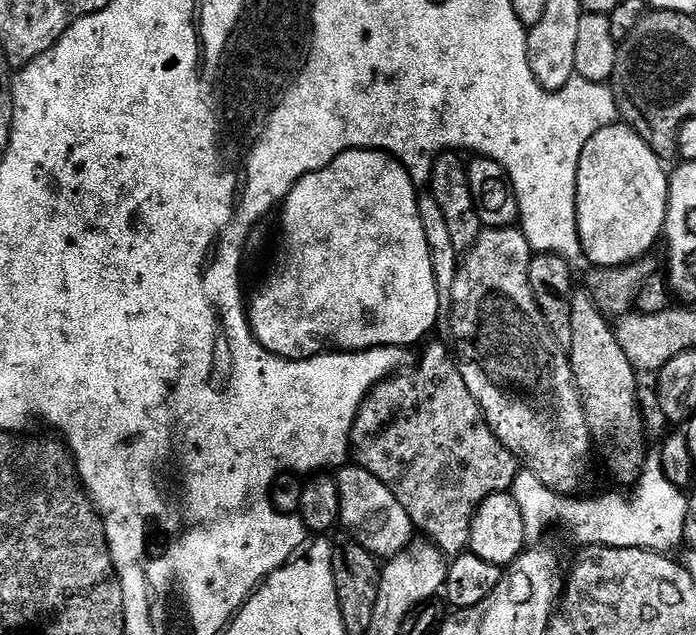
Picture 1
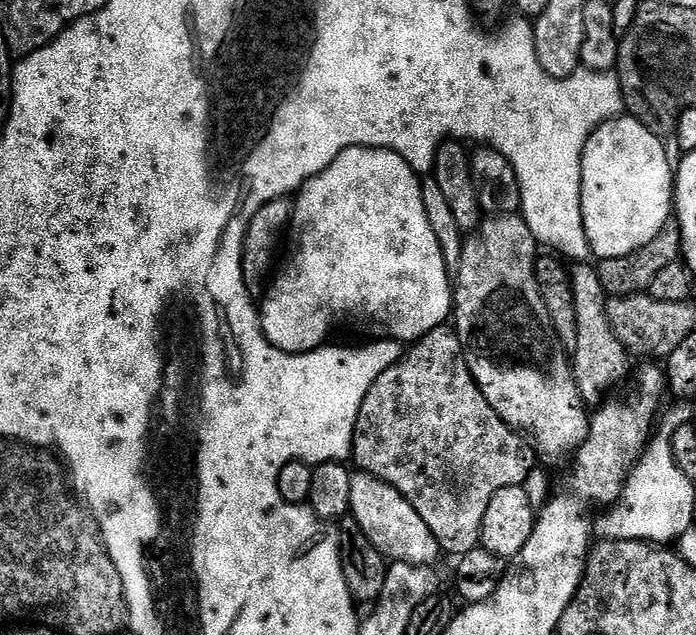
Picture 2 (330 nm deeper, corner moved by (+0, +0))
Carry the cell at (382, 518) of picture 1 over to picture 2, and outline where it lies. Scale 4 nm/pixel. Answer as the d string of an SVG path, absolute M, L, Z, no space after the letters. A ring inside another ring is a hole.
M368 473L352 475L349 513L357 523L357 529L387 561L427 567L432 566L442 554L439 542L412 504L393 487Z

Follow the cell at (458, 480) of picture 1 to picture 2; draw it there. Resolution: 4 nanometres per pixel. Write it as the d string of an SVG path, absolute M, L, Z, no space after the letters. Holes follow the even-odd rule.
M438 327L409 348L412 349L407 349L406 355L370 386L358 414L351 459L356 460L361 473L368 473L400 492L421 515L441 549L459 558L477 551L486 506L490 506L494 494L523 485L530 466L520 445L521 437L502 423L480 393L468 369L460 337L451 327Z

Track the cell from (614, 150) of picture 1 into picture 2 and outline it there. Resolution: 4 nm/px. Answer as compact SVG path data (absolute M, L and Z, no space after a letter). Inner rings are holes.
M627 114L615 120L607 120L606 123L594 130L594 134L590 134L582 154L582 222L586 230L588 244L591 246L593 257L597 261L626 258L630 254L642 250L650 242L654 242L654 238L658 238L660 231L669 227L674 216L674 164L673 161L668 161L668 152L660 140L663 139L657 133L651 132L649 128L642 126Z

